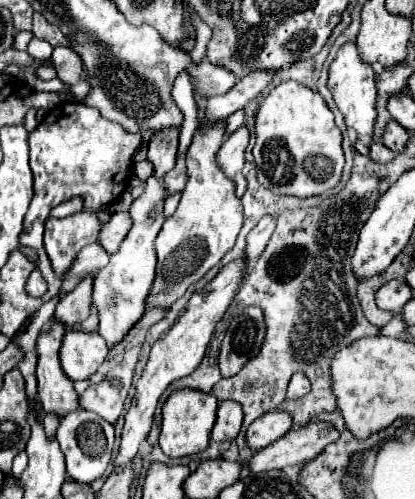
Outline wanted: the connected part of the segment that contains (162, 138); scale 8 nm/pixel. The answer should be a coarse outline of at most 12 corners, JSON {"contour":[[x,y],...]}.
{"contour":[[179,128],[149,140],[147,160],[163,178],[175,166]]}

